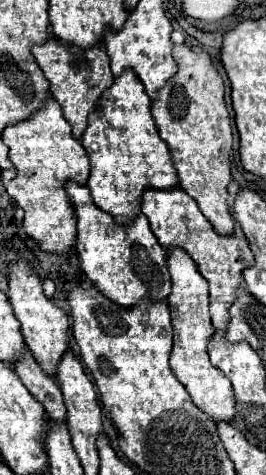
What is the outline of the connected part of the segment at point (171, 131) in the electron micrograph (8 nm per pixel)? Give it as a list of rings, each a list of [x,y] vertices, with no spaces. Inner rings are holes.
[[[183,43],[173,45],[173,59],[179,67],[177,75],[171,77],[161,89],[159,99],[151,103],[151,115],[157,123],[161,139],[169,145],[177,175],[179,187],[191,195],[201,213],[209,219],[217,233],[231,233],[235,221],[229,213],[227,203],[227,185],[231,181],[231,117],[225,105],[225,83],[215,69],[209,53],[195,53]]]

